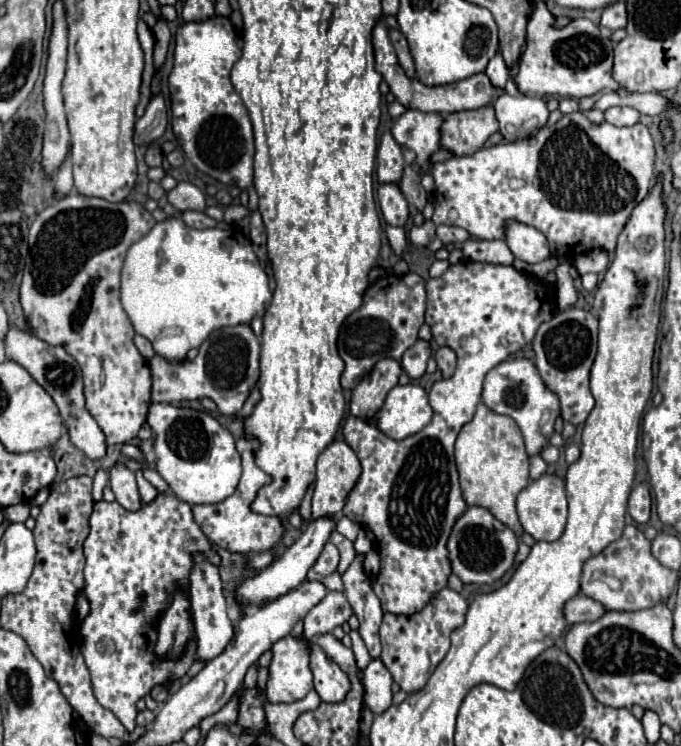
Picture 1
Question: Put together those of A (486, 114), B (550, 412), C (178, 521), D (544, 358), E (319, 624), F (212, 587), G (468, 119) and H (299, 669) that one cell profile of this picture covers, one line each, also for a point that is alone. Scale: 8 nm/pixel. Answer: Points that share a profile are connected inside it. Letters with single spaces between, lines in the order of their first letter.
A G
B
C
D
E
F
H

